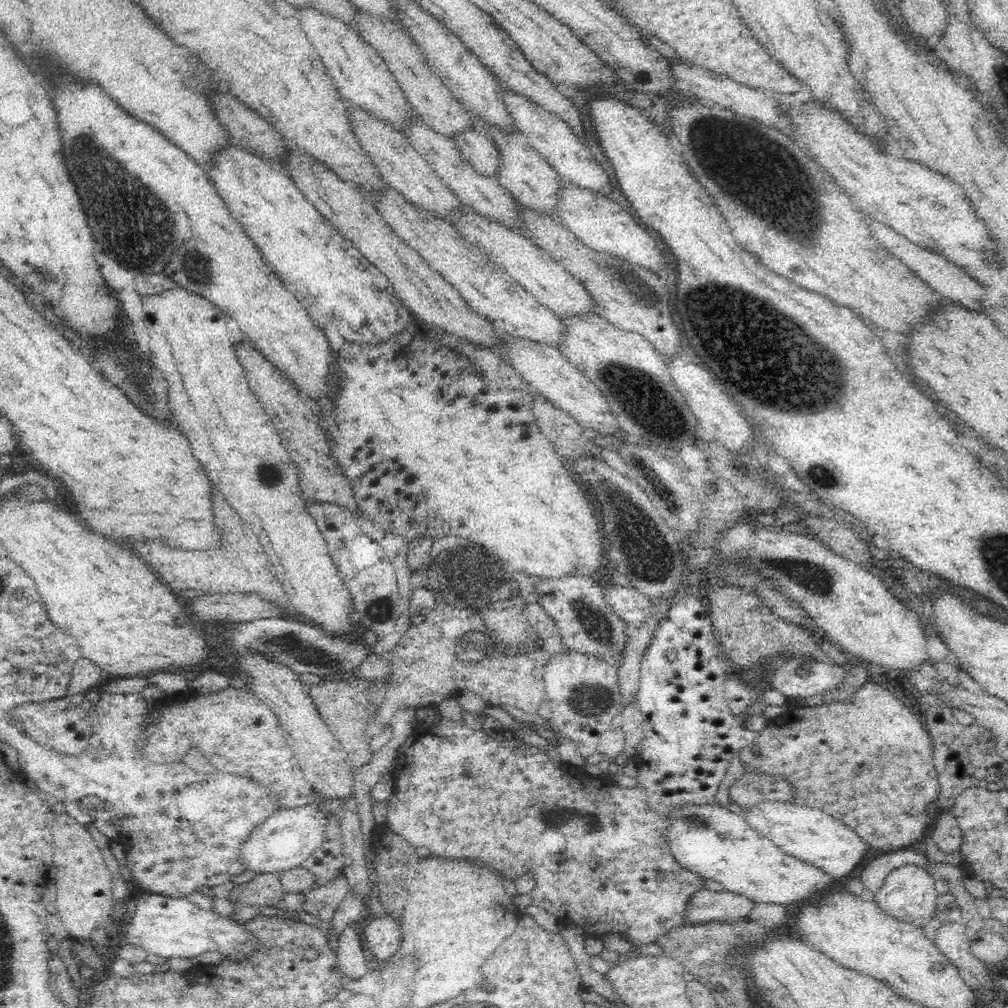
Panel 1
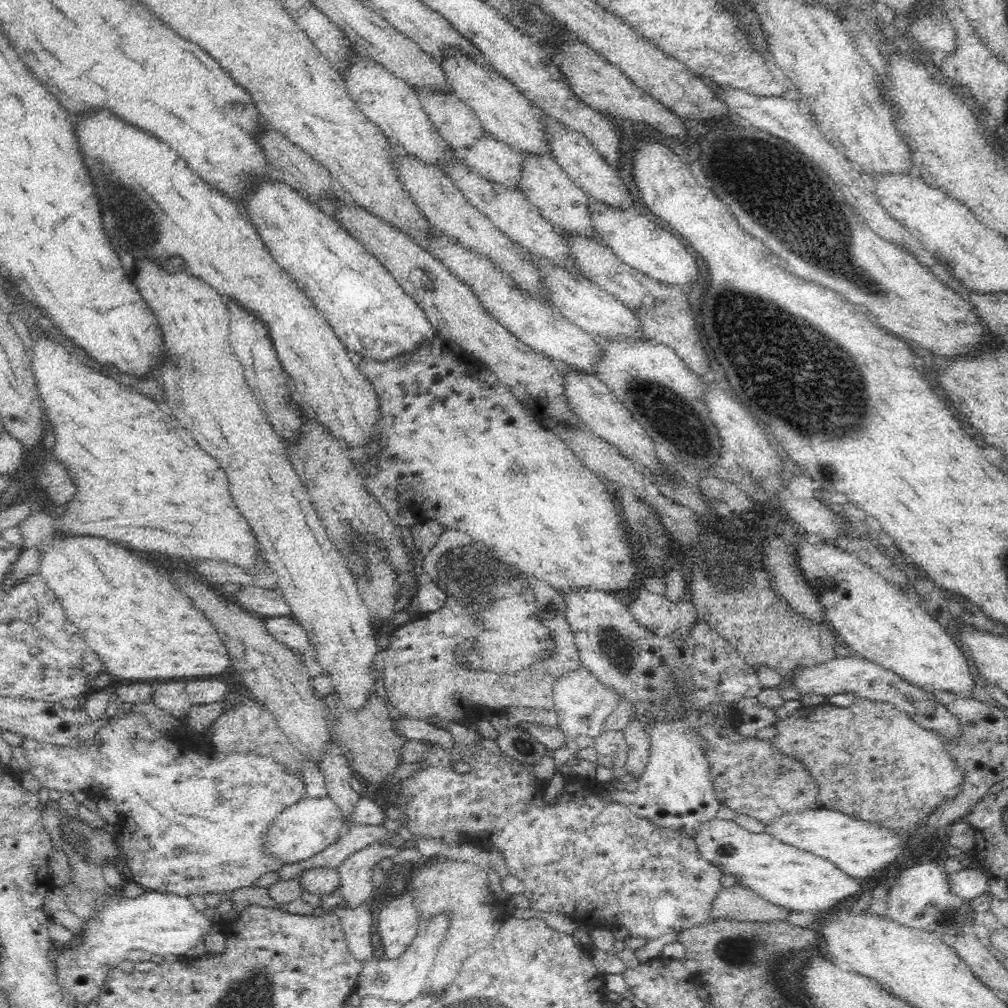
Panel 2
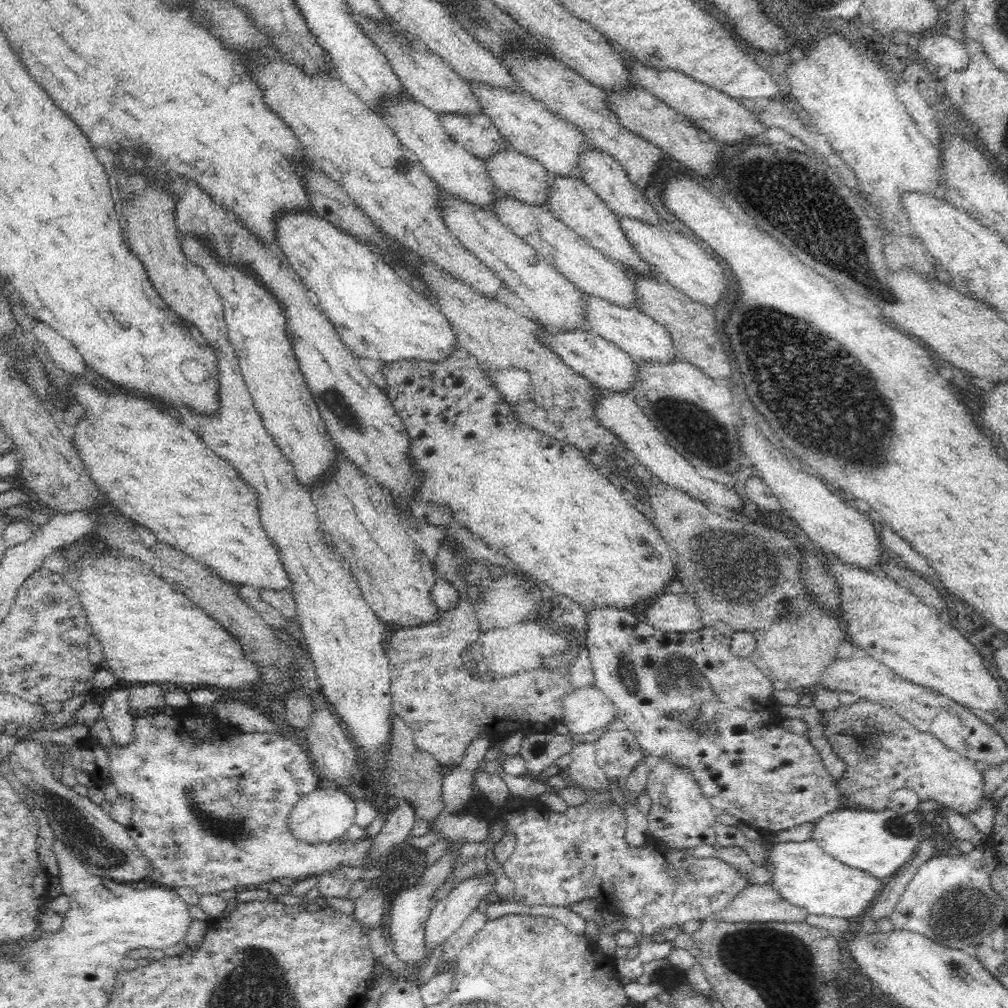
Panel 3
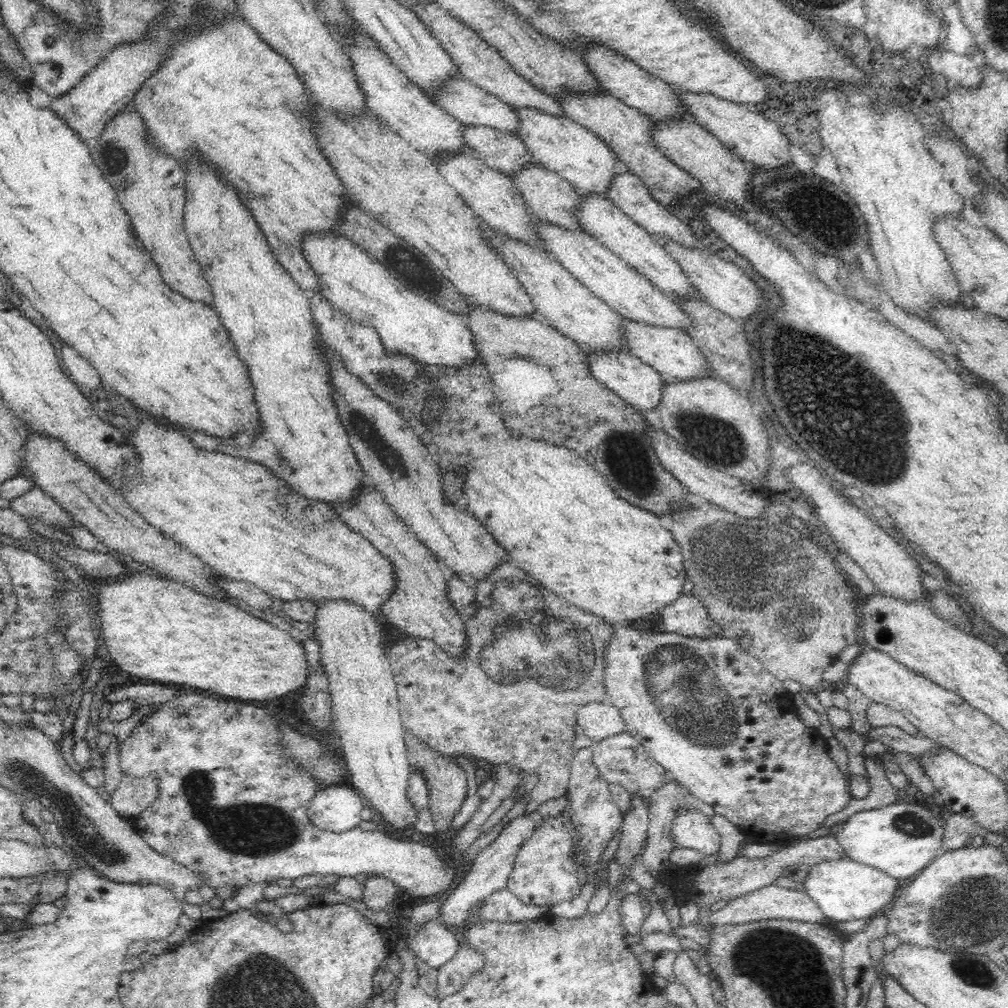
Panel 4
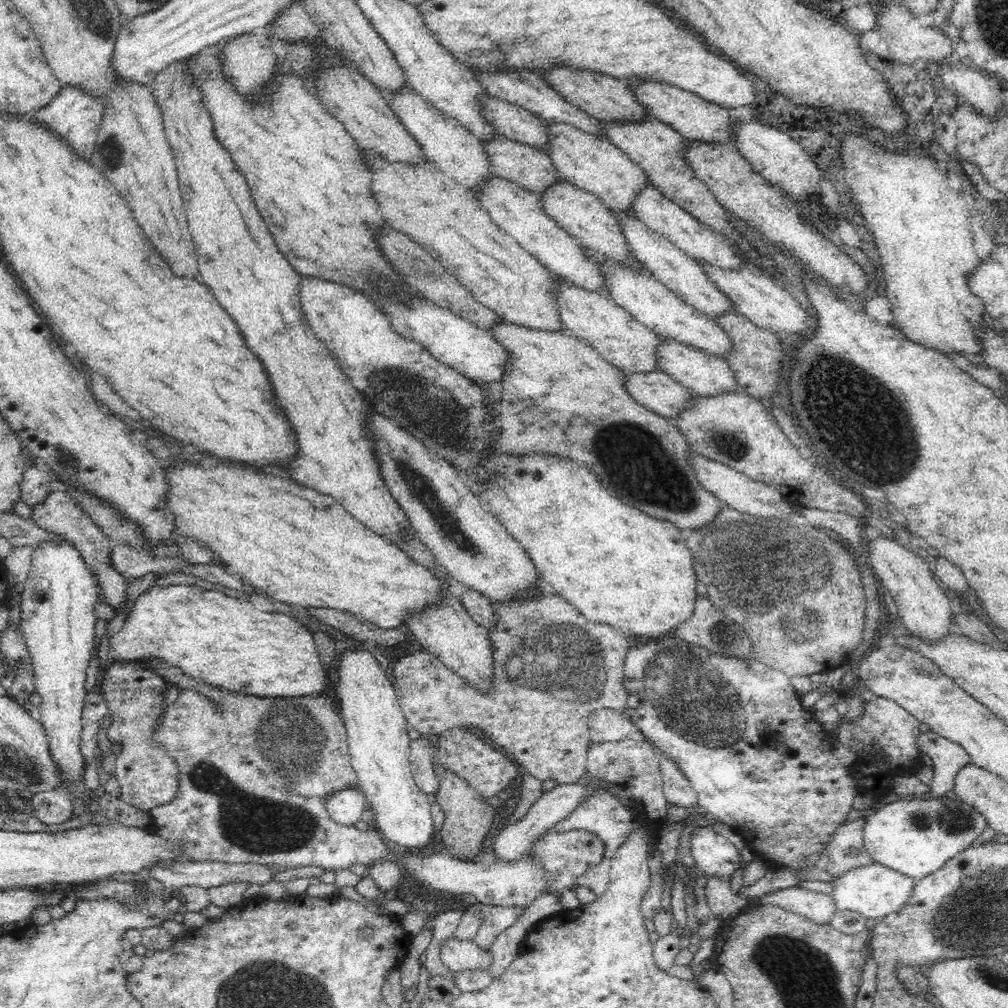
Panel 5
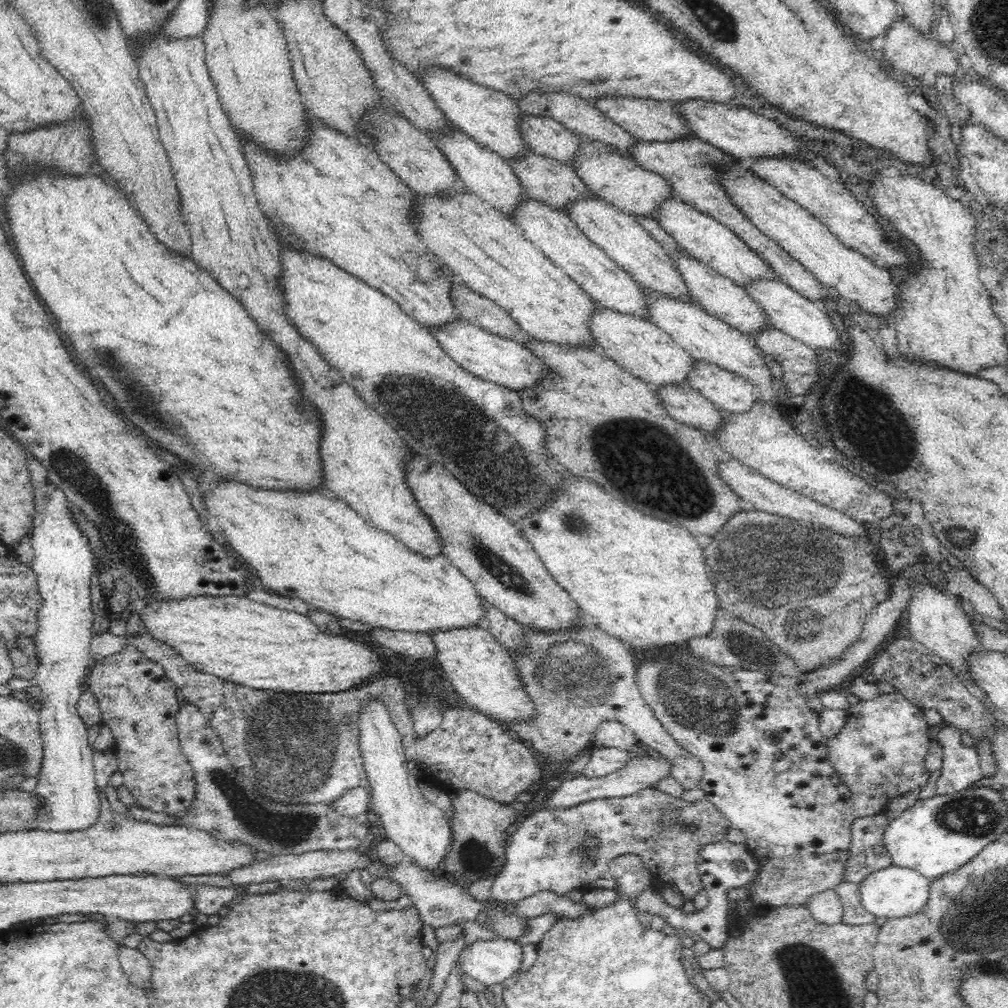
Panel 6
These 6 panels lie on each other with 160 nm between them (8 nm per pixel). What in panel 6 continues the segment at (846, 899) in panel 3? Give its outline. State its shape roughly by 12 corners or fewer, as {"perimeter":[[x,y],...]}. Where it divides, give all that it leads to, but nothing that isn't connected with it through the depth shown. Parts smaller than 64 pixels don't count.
{"perimeter":[[890,865],[859,882],[861,907],[887,919],[915,915],[932,880]]}

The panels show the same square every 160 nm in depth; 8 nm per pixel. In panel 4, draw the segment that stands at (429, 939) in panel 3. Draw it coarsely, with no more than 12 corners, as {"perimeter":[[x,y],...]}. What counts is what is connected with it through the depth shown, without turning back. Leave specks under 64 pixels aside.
{"perimeter":[[562,795],[508,822],[446,893],[442,926],[461,932],[494,892],[507,888],[516,854]]}

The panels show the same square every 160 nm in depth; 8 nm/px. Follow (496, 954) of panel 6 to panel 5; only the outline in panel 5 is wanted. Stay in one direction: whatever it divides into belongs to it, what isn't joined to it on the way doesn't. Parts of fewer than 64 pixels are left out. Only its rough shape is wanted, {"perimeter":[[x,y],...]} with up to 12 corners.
{"perimeter":[[454,935],[440,944],[453,971],[489,969],[491,950]]}

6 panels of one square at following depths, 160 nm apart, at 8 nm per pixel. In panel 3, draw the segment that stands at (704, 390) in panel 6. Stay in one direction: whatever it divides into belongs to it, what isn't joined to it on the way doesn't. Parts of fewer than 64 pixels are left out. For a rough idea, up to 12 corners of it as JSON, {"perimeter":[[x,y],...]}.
{"perimeter":[[587,296],[588,330],[636,363],[681,359],[671,334],[636,307]]}

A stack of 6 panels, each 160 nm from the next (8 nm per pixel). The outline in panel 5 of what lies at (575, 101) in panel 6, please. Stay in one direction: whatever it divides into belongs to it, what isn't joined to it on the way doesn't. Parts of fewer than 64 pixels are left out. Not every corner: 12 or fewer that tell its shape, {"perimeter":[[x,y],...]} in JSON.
{"perimeter":[[474,72],[491,97],[605,137],[601,121],[538,73]]}

